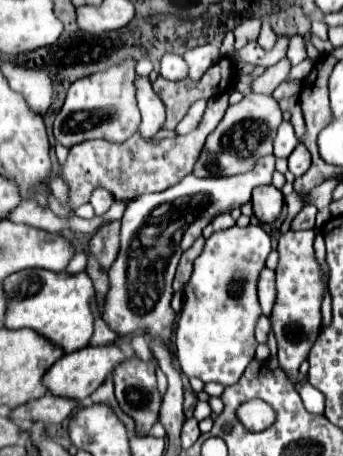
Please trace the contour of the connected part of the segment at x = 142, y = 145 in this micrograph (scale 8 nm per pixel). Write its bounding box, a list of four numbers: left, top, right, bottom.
[64,92,228,210]

